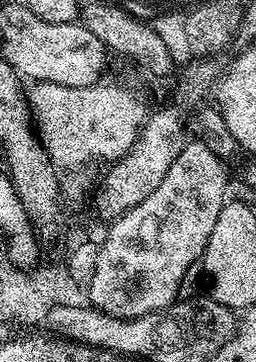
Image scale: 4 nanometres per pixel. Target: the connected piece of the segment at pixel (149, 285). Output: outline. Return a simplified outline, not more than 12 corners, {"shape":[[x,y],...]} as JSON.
{"shape":[[185,143],[107,225],[86,289],[134,317],[178,300],[230,196],[217,149]]}

